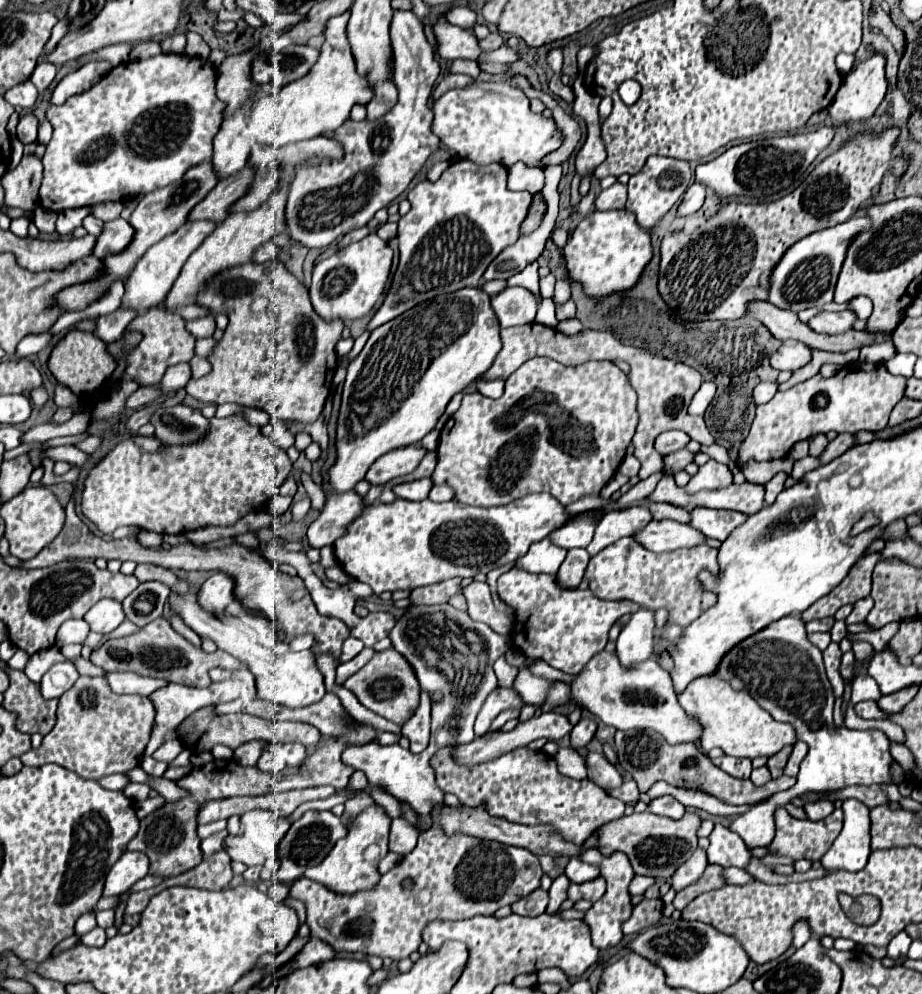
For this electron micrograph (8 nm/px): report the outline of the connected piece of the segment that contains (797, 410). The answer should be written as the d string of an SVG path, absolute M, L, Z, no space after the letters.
M856 364L842 366L832 378L822 378L820 374L816 374L810 380L806 380L802 384L796 384L786 392L776 392L776 396L770 402L760 404L756 408L756 418L754 418L754 422L750 426L750 432L742 440L742 444L738 448L738 460L736 460L738 468L742 468L750 460L758 460L760 462L760 460L782 458L782 456L786 456L790 452L790 448L796 442L808 440L814 434L828 434L830 430L834 430L838 434L840 432L856 434L860 430L868 430L868 432L884 430L888 426L888 416L890 416L892 408L902 400L906 380L902 376L892 376L884 368L884 364L864 364L864 366L866 366L866 372L858 370Z

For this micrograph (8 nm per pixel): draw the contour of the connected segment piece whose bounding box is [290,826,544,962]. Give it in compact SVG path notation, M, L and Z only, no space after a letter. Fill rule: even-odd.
M432 826L432 830L418 836L416 848L370 890L336 894L324 884L302 876L292 882L290 896L306 904L306 924L312 936L320 938L336 952L360 952L398 962L418 950L422 942L420 930L428 922L436 918L466 920L478 914L494 916L498 908L510 906L538 890L542 874L538 856L530 850L484 842L460 832L448 836L440 826ZM406 880L412 884L404 886Z

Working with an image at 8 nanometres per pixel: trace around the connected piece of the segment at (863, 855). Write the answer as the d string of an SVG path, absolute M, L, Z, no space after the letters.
M846 800L842 804L844 810L844 828L840 836L834 840L832 848L820 858L826 870L862 870L870 856L870 836L868 824L856 822L856 812L870 812L860 800Z

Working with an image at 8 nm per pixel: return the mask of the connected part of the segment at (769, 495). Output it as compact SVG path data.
M780 472L780 474L776 474L770 482L766 482L766 494L764 494L764 504L766 506L770 506L770 504L774 504L774 500L776 500L776 496L784 490L784 480L786 480L786 474L784 472Z

